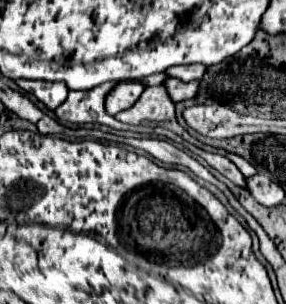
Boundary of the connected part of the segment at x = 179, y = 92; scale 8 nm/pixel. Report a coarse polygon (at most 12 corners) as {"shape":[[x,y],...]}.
{"shape":[[163,82],[173,102],[189,100],[197,94],[199,82]]}

